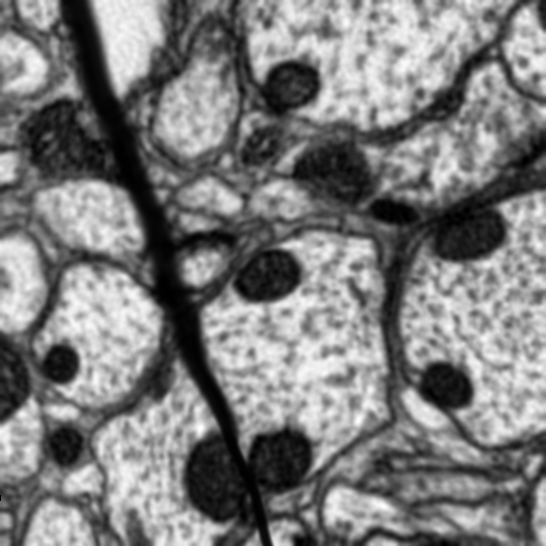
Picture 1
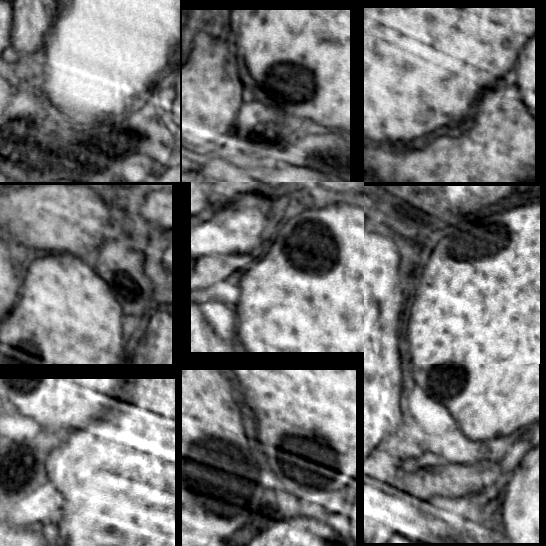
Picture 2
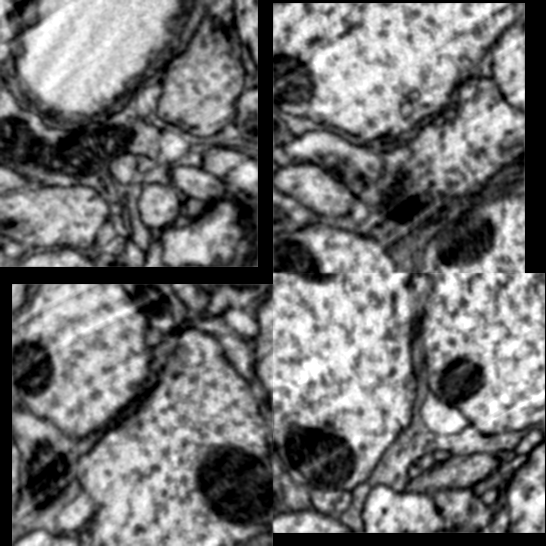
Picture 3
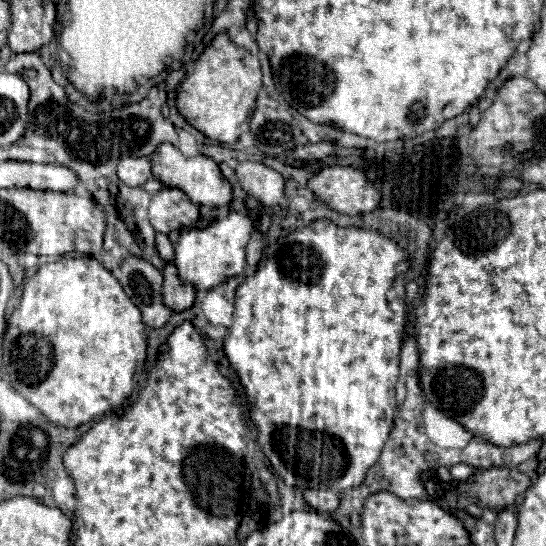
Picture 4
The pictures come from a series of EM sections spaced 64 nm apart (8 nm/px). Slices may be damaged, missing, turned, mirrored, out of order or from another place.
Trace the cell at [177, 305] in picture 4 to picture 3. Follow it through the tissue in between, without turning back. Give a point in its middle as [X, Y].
[194, 298]

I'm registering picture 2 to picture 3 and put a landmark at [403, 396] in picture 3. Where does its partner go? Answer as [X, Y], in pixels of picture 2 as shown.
[390, 391]

